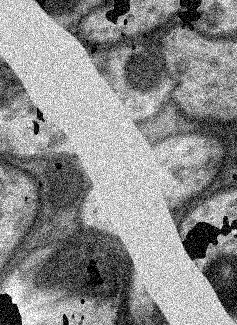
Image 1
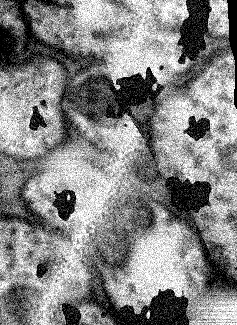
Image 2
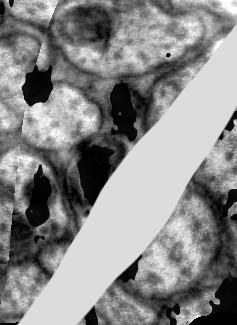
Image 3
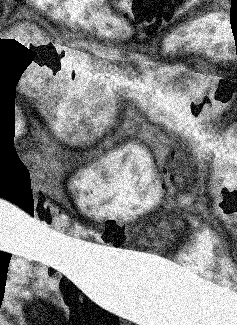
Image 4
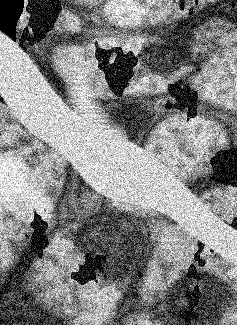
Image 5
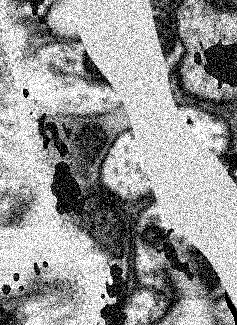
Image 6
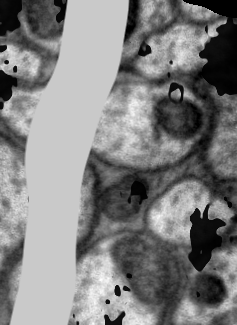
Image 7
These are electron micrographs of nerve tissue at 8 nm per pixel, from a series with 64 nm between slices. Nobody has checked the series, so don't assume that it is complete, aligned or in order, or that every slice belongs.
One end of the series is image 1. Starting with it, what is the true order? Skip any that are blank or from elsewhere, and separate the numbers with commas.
1, 5, 6, 4, 2, 3, 7

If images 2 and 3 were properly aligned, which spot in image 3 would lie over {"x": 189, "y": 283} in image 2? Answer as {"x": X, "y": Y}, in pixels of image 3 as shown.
{"x": 204, "y": 253}

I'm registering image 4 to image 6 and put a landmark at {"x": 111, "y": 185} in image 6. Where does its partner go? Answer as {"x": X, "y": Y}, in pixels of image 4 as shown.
{"x": 151, "y": 208}

